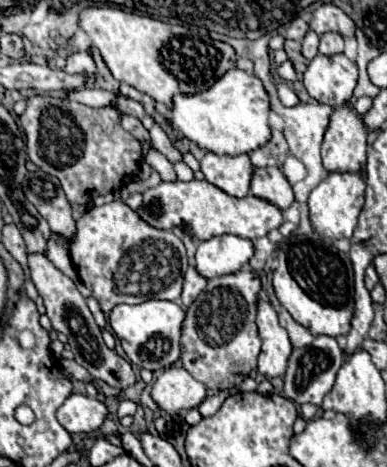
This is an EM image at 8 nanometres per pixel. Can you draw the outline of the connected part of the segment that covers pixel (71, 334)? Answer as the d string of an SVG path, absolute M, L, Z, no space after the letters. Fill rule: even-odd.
M39 254L29 256L29 268L31 268L33 284L45 302L47 316L49 316L53 328L61 334L67 334L67 338L69 338L71 352L75 354L75 362L81 364L83 368L87 368L93 378L103 380L105 384L109 384L113 388L123 390L123 388L133 386L135 372L133 372L131 364L123 356L119 356L115 350L107 348L107 344L101 338L101 330L95 324L89 308L87 308L87 302L81 296L81 292L75 288L75 284L63 272L59 272L45 256L39 256Z

